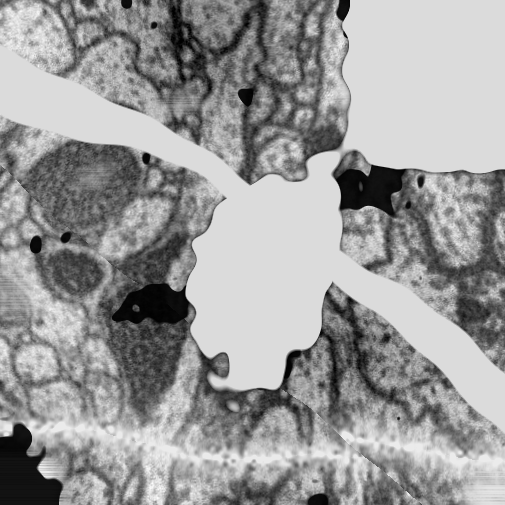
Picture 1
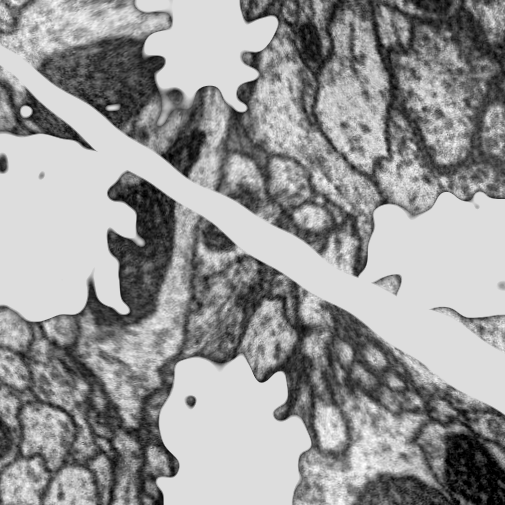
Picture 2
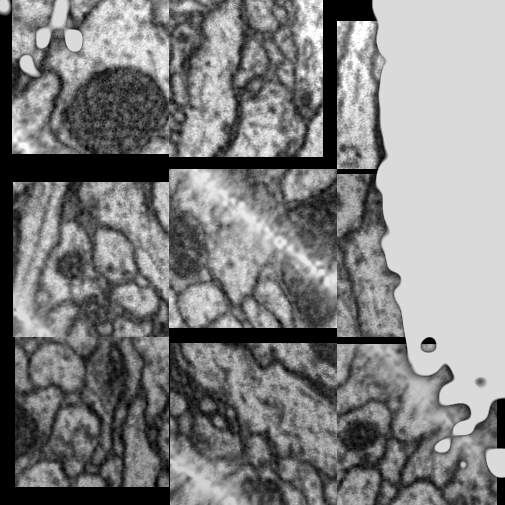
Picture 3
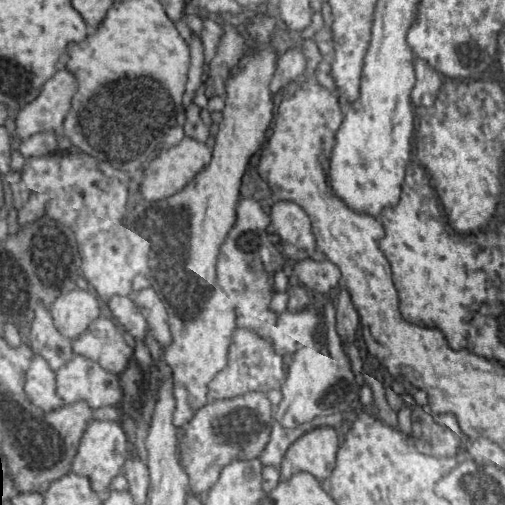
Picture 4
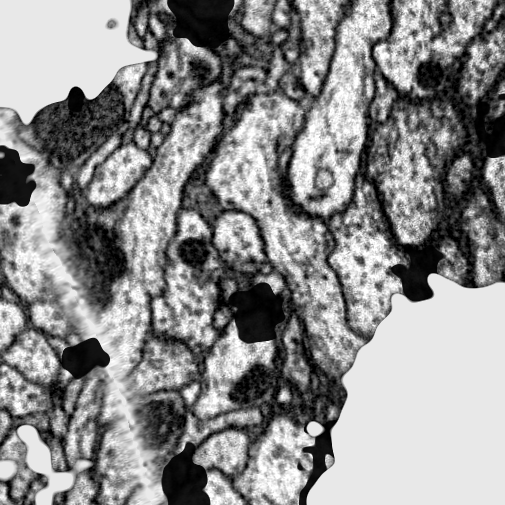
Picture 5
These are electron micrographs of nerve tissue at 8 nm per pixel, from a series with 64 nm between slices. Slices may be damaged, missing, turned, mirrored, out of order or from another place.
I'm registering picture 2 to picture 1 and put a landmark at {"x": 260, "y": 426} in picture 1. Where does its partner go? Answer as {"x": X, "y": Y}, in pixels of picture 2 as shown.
{"x": 251, "y": 329}

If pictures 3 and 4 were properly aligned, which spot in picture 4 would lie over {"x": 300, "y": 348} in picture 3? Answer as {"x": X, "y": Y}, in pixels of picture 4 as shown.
{"x": 492, "y": 329}

